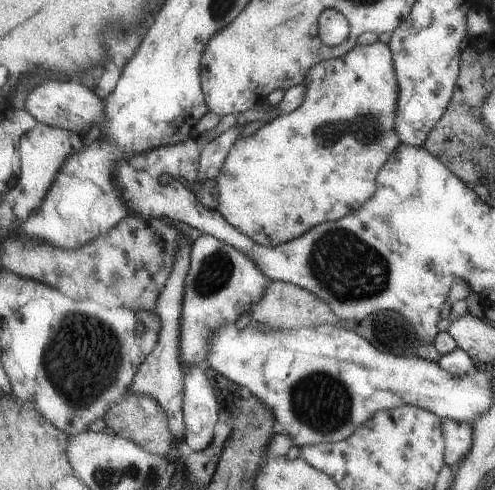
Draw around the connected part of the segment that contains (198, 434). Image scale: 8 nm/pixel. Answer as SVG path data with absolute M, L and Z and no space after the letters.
M202 367L186 369L184 378L183 418L185 434L182 436L192 450L198 452L210 446L214 426L218 422L218 402L214 388Z

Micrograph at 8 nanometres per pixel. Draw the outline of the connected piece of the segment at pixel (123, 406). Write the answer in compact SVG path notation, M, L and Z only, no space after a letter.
M131 390L106 413L103 419L116 435L135 442L154 455L165 456L172 444L172 430L165 409L152 396L132 395L130 392Z

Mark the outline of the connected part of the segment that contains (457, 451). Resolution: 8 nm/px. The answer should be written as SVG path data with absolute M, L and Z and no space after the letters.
M446 418L446 464L453 469L466 458L472 448L472 424Z

